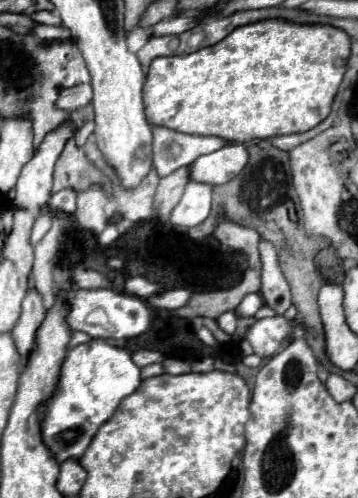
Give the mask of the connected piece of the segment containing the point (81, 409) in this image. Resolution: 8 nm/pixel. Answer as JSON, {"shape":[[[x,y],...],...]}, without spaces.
{"shape":[[[90,340],[88,344],[80,344],[72,350],[68,350],[68,354],[62,362],[62,368],[60,368],[60,378],[58,378],[56,390],[46,400],[46,414],[40,424],[42,440],[44,440],[46,448],[52,452],[52,456],[58,462],[64,462],[68,458],[80,460],[80,456],[88,448],[92,436],[100,428],[100,424],[104,424],[116,412],[120,400],[130,396],[138,386],[140,386],[140,368],[132,362],[128,350],[116,348],[116,346],[108,344],[106,340]]]}

